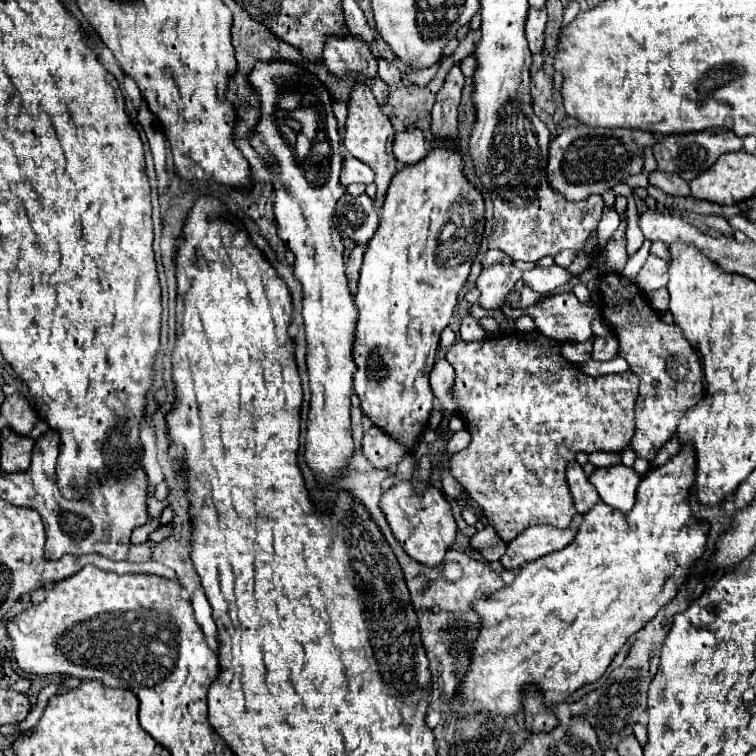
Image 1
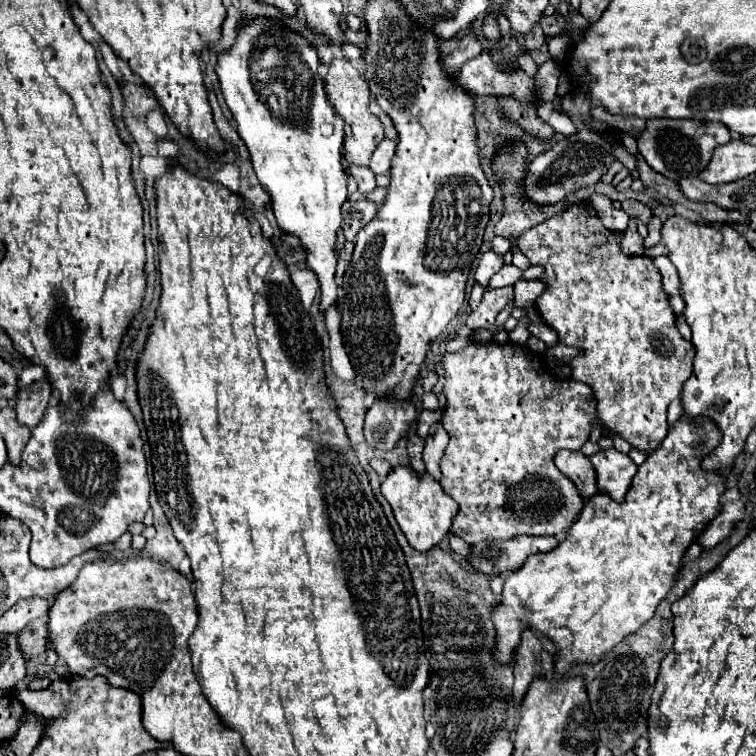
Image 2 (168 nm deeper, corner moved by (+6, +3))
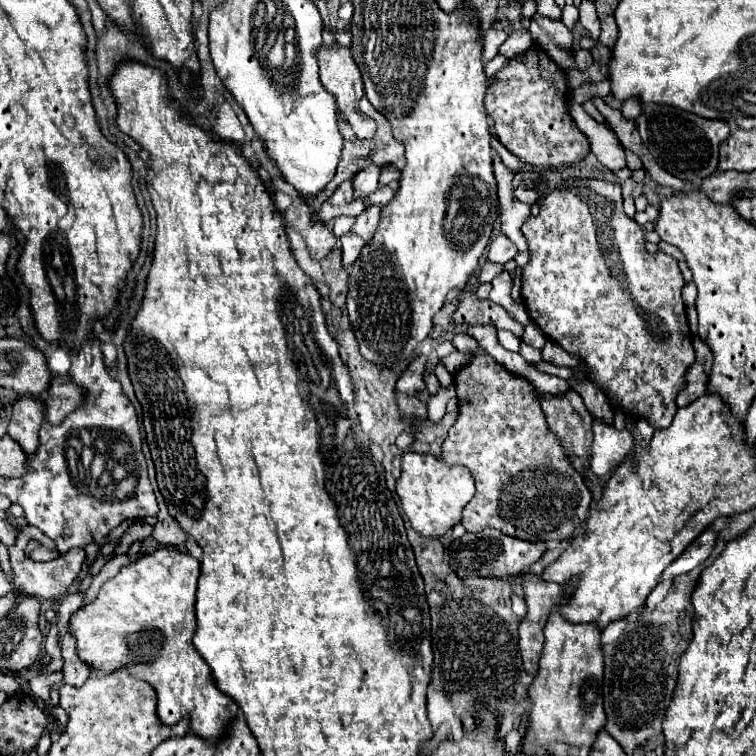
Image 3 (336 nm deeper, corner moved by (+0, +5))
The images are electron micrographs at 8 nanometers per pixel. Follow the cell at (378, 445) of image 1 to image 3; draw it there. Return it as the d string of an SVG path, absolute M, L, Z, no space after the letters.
M420 356L402 372L402 376L396 382L396 392L402 392L406 396L416 398L422 390L426 390L426 384L424 384L424 362L426 362L426 358Z

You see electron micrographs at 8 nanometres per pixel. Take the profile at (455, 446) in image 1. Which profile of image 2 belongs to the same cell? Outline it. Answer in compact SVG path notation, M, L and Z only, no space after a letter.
M438 426L438 430L424 440L422 460L426 464L426 472L436 480L440 480L440 460L446 446L448 446L448 432L442 426Z

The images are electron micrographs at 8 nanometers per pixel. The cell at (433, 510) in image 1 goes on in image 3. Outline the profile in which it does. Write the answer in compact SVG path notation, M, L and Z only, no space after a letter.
M406 452L402 456L402 476L396 482L396 494L412 528L420 536L440 538L462 520L462 510L474 496L474 480L462 466L448 466L442 460L434 460L434 456Z

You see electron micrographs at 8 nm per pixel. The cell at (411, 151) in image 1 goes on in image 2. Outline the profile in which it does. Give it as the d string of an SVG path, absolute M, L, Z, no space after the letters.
M382 140L378 144L378 148L374 150L372 158L370 158L370 168L374 174L388 174L390 172L390 160L396 152L396 142L392 140Z

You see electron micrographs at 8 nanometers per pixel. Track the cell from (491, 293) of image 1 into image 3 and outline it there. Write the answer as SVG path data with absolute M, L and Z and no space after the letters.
M498 234L492 238L492 244L488 248L488 260L490 262L498 262L498 264L506 264L508 260L512 260L518 254L518 248L504 236Z

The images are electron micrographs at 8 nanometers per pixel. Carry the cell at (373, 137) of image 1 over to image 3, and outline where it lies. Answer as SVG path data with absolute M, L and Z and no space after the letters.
M334 44L330 48L320 46L320 50L318 50L318 64L320 64L320 80L322 80L324 88L336 96L338 110L344 116L344 120L352 126L352 130L354 130L354 134L358 138L370 140L376 134L376 122L372 118L368 118L364 112L360 112L360 108L358 108L358 102L364 96L364 82L362 82L362 74L358 70L350 50L340 46L340 44Z

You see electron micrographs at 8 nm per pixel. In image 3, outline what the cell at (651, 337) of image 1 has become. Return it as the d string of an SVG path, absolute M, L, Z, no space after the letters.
M568 178L564 180L552 194L548 194L542 200L540 212L538 216L530 216L524 224L522 224L522 234L528 242L528 250L530 250L530 260L528 264L522 268L522 298L524 298L524 306L532 318L532 322L544 332L548 334L548 338L552 338L554 342L558 342L568 354L578 356L580 364L584 364L590 372L590 382L594 382L610 400L610 404L620 410L622 414L626 414L628 418L634 420L646 420L652 428L660 430L660 428L668 428L674 420L674 414L678 410L676 406L676 396L686 388L686 374L690 370L690 366L696 362L696 354L692 348L692 336L690 336L690 328L688 328L688 320L686 320L686 304L680 298L682 292L682 272L678 268L676 258L664 254L664 252L656 252L656 254L648 254L644 248L644 228L652 228L648 226L640 226L636 224L634 218L628 218L622 210L622 192L620 192L620 184L612 184L612 182L602 182L602 180L582 180L582 178Z

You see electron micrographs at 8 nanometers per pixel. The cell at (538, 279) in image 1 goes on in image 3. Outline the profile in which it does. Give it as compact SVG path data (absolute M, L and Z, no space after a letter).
M486 262L482 266L482 272L480 272L480 282L492 282L492 278L496 278L500 272L504 272L502 264L490 264L490 262Z

